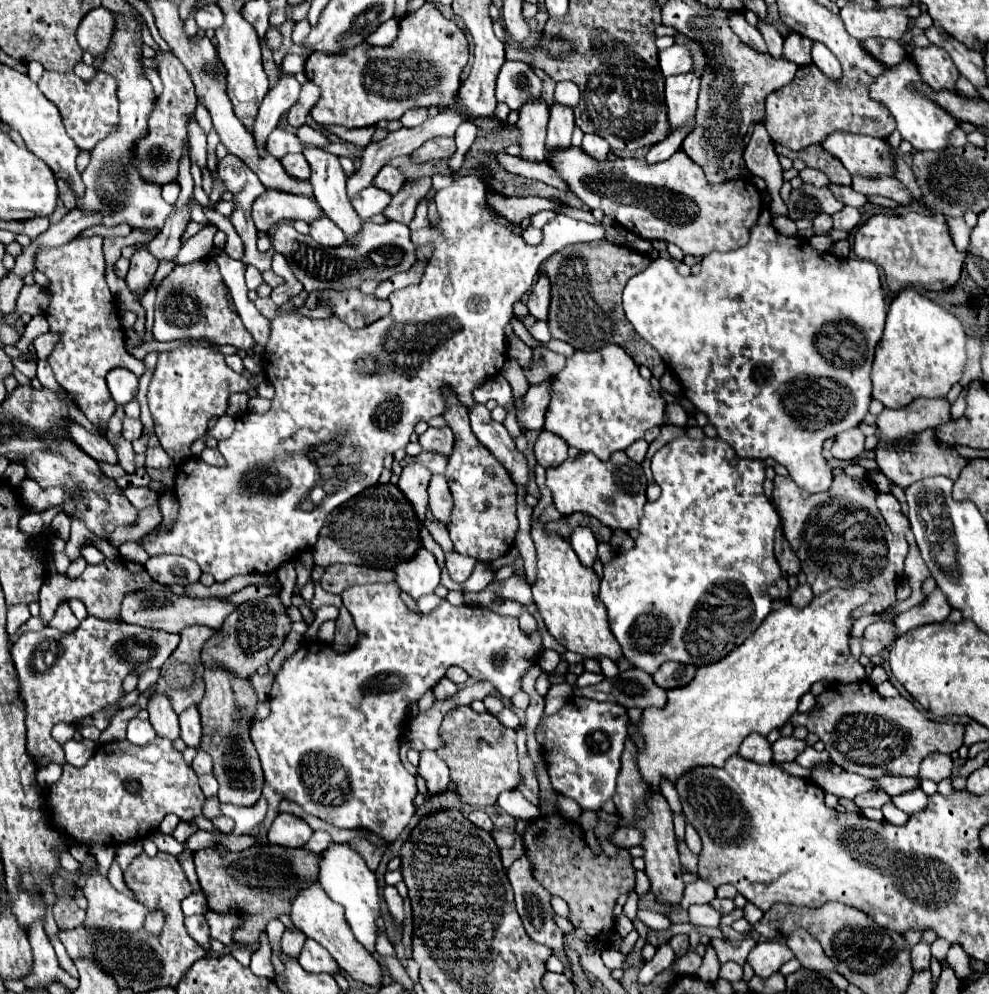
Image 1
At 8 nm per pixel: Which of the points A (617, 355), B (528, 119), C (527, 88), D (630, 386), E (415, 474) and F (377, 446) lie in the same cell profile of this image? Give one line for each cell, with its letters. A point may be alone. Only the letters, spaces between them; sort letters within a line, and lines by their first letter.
A D
B
C
E
F

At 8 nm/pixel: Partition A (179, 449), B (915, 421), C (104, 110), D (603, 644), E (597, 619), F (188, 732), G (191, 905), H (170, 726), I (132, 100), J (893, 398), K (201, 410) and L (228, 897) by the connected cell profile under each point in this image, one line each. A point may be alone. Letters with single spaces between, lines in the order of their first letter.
A K
B
C
D E
F
G
H
I
J
L

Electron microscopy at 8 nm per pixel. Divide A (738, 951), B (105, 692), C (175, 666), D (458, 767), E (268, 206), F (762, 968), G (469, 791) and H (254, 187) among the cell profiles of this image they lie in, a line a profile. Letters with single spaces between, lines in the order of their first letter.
A
B
C
D G
E
F
H

